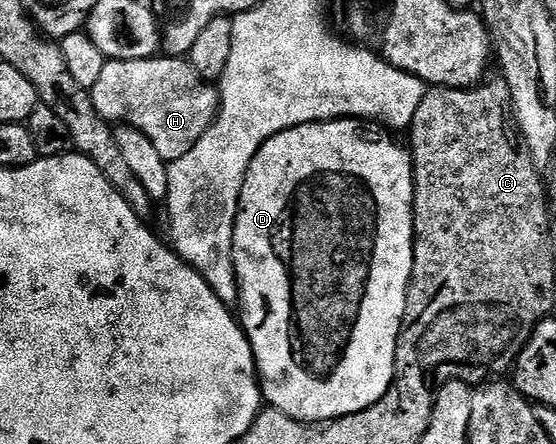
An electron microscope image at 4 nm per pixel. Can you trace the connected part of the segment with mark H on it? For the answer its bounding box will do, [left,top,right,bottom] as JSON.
[88,54,218,162]

